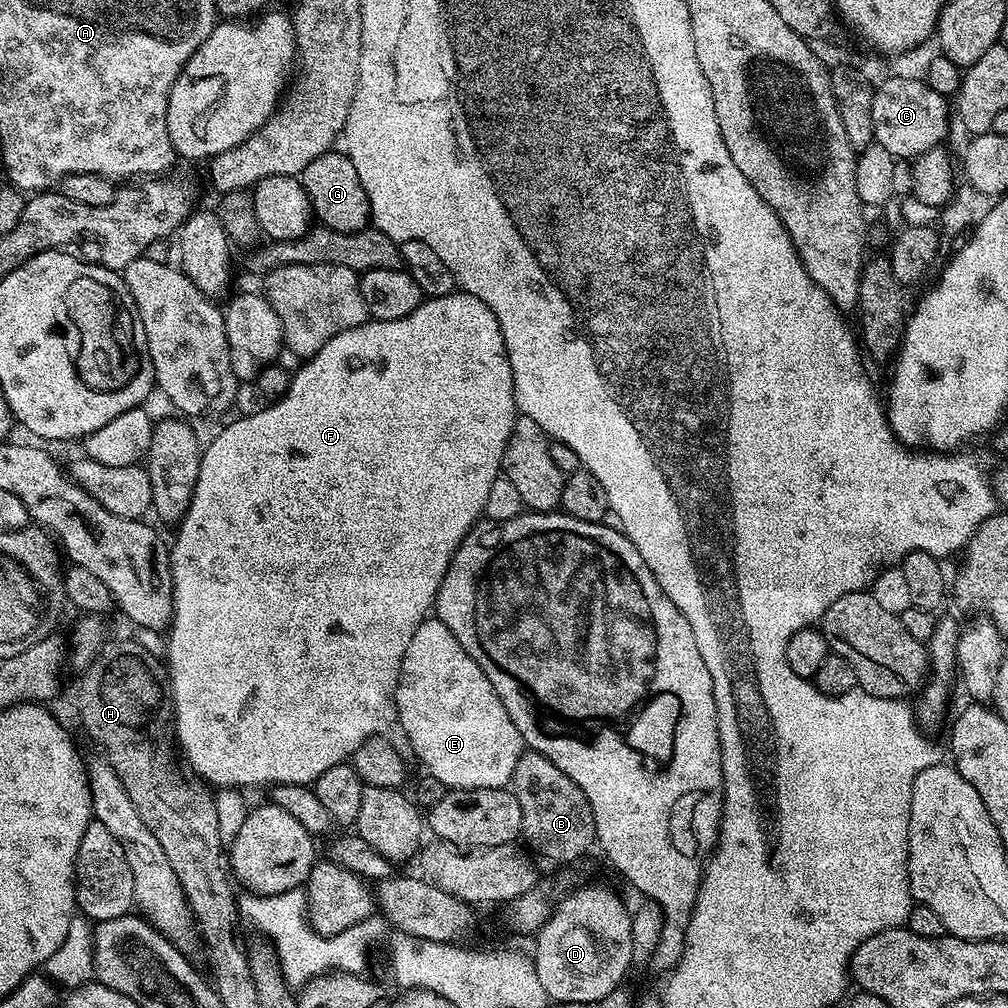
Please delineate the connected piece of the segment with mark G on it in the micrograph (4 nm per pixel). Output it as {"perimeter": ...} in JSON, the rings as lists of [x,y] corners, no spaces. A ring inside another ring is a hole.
{"perimeter":[[[333,150],[314,158],[299,174],[300,185],[310,198],[312,215],[323,227],[339,232],[360,232],[370,224],[370,202],[362,190],[362,178],[347,154]]]}

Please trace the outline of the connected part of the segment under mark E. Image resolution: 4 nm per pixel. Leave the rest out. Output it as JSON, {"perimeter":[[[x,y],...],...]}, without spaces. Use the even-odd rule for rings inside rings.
{"perimeter":[[[429,618],[420,623],[418,630],[414,630],[414,638],[410,638],[410,646],[406,646],[406,654],[402,658],[400,681],[396,687],[396,709],[402,730],[406,730],[406,738],[412,747],[412,756],[424,763],[425,770],[437,780],[437,785],[448,790],[502,788],[511,785],[514,766],[518,766],[518,758],[526,751],[524,739],[522,734],[518,734],[518,726],[514,726],[514,722],[510,722],[510,714],[506,714],[506,706],[502,706],[502,698],[498,698],[494,686],[490,686],[490,678],[486,678],[482,666],[478,666],[478,662],[474,662],[474,658],[470,658],[470,654],[466,654],[462,642],[458,642],[458,638],[454,638],[454,634],[446,626],[446,622]]]}

